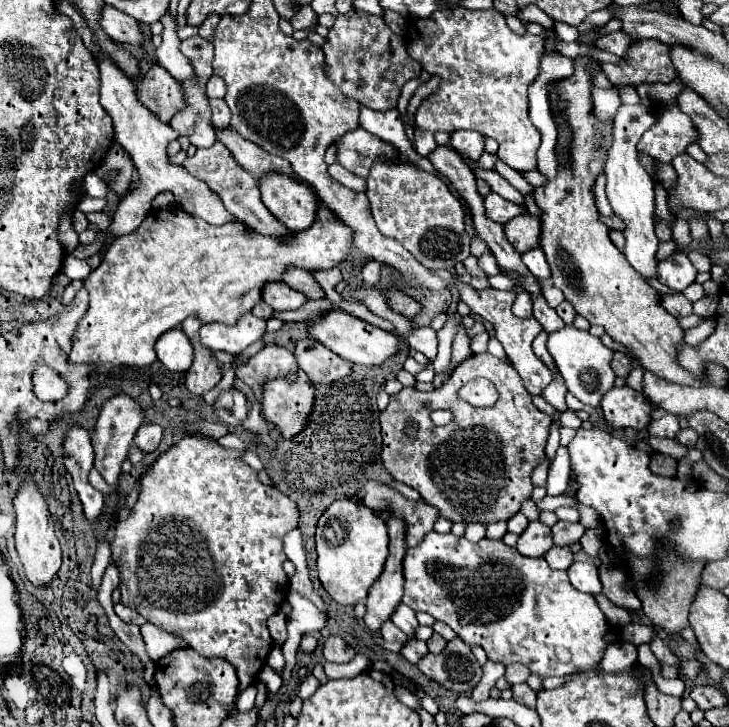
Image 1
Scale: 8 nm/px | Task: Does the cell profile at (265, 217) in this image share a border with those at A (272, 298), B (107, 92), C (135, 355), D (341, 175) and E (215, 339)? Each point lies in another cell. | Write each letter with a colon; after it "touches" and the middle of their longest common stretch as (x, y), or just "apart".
A: apart
B: touches (208, 188)
C: touches (257, 230)
D: apart
E: apart

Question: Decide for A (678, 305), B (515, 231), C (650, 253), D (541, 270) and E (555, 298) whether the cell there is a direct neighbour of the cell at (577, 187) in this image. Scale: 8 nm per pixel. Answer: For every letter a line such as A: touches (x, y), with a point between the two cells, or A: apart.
A: touches (666, 309)
B: touches (540, 231)
C: touches (609, 146)
D: touches (546, 260)
E: touches (557, 288)

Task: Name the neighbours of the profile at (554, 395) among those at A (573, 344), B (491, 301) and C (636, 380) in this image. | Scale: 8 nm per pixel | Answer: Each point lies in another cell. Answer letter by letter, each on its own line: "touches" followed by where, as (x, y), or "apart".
A: touches (564, 380)
B: touches (547, 385)
C: apart

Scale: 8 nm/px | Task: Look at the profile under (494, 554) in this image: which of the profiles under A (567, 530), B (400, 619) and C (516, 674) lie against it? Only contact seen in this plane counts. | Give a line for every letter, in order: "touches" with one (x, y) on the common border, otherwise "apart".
A: apart
B: touches (409, 606)
C: touches (521, 664)

